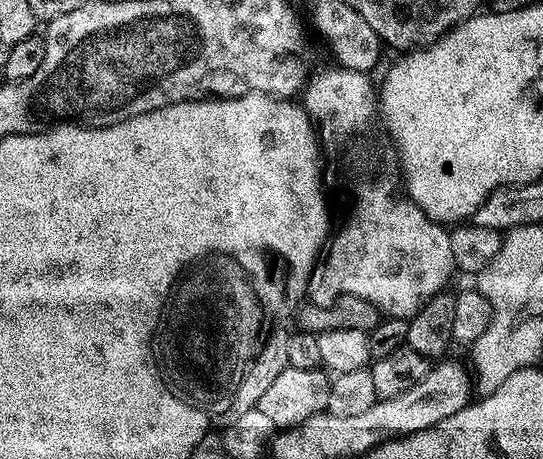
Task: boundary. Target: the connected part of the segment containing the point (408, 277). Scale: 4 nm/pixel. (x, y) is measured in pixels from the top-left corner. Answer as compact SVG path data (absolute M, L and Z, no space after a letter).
M345 66L335 67L336 68L328 68L325 72L313 71L311 75L307 77L306 83L302 88L302 97L304 96L304 100L302 99L302 107L304 111L308 113L313 125L318 129L318 144L322 149L323 159L327 161L327 163L328 160L332 163L333 170L340 175L341 182L348 187L348 192L352 195L352 209L349 210L348 217L344 220L344 225L342 225L337 232L335 229L334 235L327 241L326 251L323 253L322 259L316 264L311 275L308 277L306 296L307 299L314 304L327 304L329 300L336 300L340 296L358 296L369 300L376 308L380 309L385 317L402 316L410 318L431 296L437 296L439 292L443 292L449 287L448 279L451 278L452 272L454 273L452 251L450 250L450 232L439 220L432 220L431 217L416 204L412 196L406 194L405 189L402 187L402 156L398 151L397 145L390 139L389 133L385 131L385 129L384 133L383 130L380 129L379 122L376 121L376 112L378 116L378 92L375 87L372 89L372 84L368 81L369 77L363 72L355 72Z

